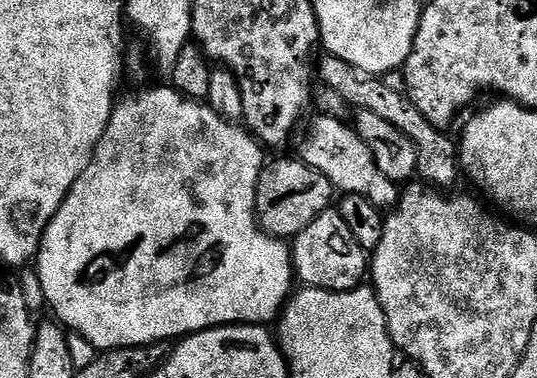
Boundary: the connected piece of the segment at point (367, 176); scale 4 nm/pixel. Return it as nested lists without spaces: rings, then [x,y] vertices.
[[[322,116],[316,117],[316,119],[316,122],[311,126],[311,131],[307,134],[307,139],[303,142],[301,160],[309,168],[321,172],[321,176],[325,176],[325,180],[329,180],[340,195],[363,196],[365,200],[369,200],[369,204],[374,206],[380,208],[394,207],[399,200],[400,187],[393,180],[389,180],[389,176],[385,176],[385,172],[381,172],[381,168],[377,168],[377,164],[373,160],[373,152],[367,147],[365,140],[361,140],[359,133],[341,119]]]

